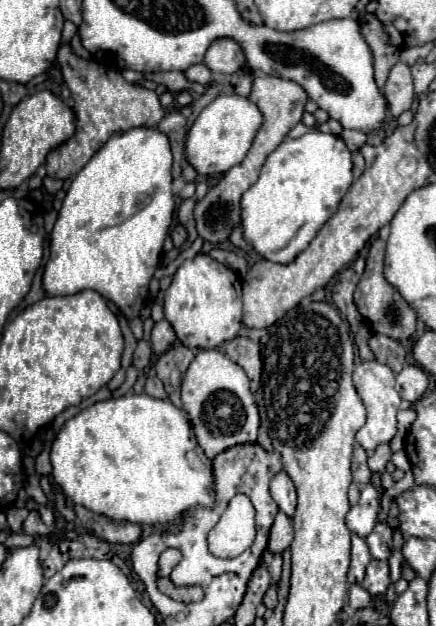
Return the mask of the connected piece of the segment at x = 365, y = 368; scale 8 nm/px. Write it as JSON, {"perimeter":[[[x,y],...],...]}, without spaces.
{"perimeter":[[[376,359],[364,361],[354,369],[354,387],[356,387],[358,395],[362,397],[366,411],[368,411],[364,427],[356,433],[356,441],[366,451],[370,451],[382,443],[388,443],[396,435],[396,413],[400,407],[400,395],[394,389],[394,373],[390,371],[390,367],[378,363]]]}

